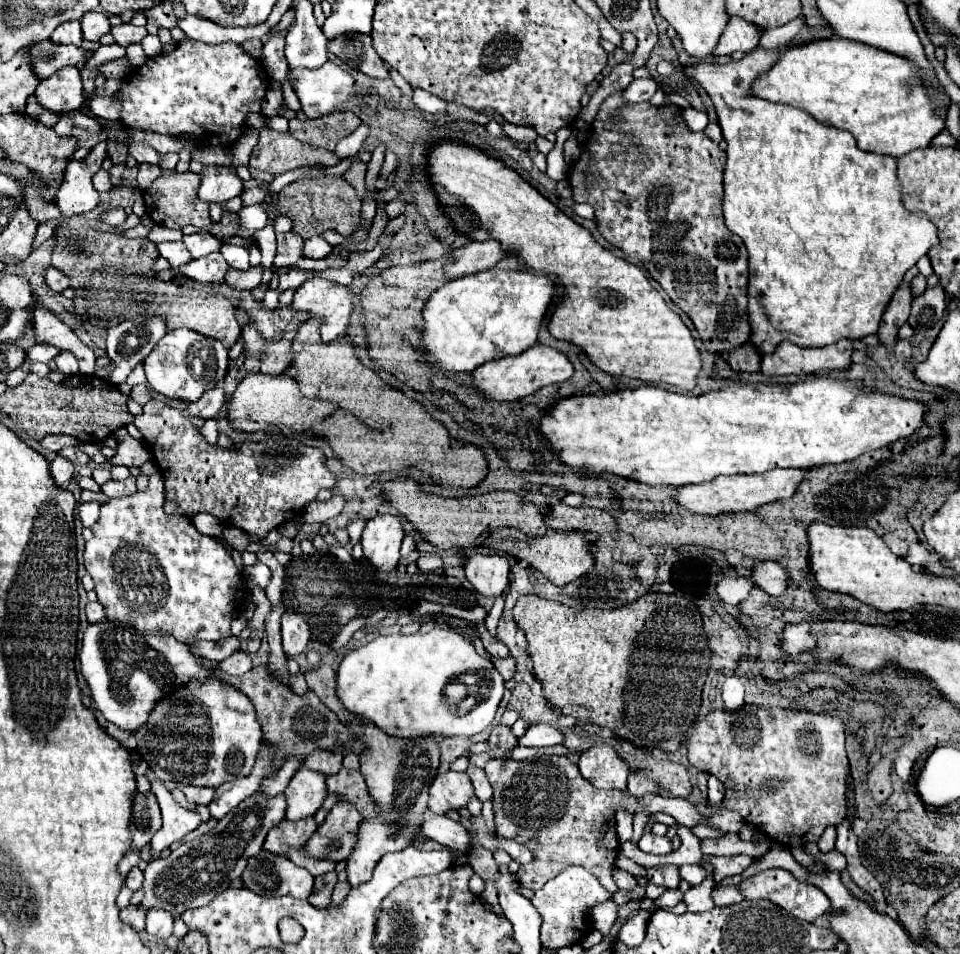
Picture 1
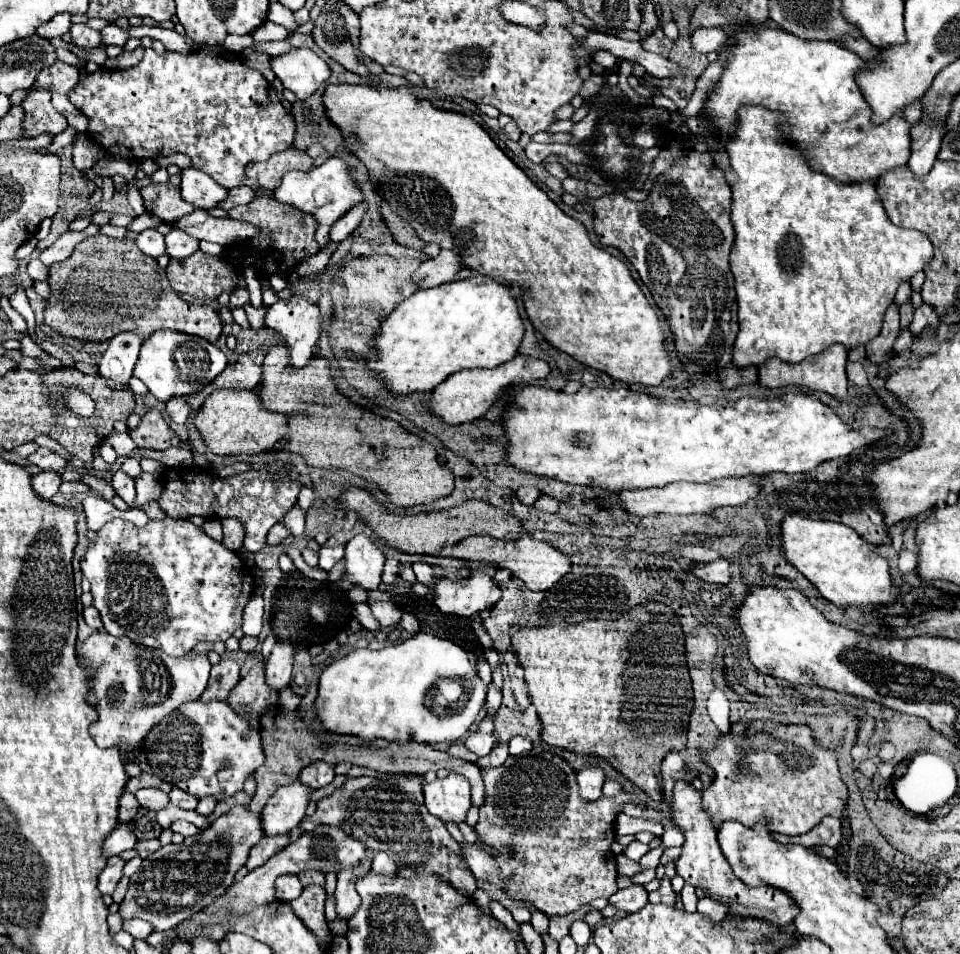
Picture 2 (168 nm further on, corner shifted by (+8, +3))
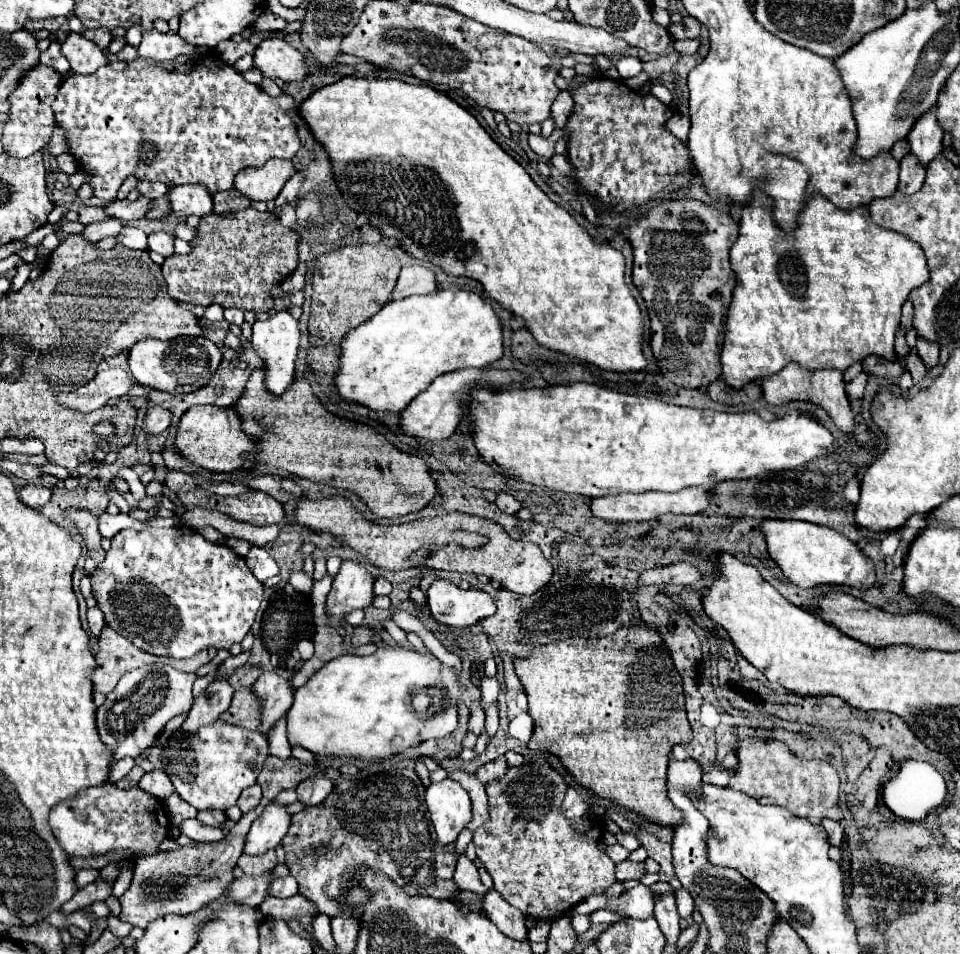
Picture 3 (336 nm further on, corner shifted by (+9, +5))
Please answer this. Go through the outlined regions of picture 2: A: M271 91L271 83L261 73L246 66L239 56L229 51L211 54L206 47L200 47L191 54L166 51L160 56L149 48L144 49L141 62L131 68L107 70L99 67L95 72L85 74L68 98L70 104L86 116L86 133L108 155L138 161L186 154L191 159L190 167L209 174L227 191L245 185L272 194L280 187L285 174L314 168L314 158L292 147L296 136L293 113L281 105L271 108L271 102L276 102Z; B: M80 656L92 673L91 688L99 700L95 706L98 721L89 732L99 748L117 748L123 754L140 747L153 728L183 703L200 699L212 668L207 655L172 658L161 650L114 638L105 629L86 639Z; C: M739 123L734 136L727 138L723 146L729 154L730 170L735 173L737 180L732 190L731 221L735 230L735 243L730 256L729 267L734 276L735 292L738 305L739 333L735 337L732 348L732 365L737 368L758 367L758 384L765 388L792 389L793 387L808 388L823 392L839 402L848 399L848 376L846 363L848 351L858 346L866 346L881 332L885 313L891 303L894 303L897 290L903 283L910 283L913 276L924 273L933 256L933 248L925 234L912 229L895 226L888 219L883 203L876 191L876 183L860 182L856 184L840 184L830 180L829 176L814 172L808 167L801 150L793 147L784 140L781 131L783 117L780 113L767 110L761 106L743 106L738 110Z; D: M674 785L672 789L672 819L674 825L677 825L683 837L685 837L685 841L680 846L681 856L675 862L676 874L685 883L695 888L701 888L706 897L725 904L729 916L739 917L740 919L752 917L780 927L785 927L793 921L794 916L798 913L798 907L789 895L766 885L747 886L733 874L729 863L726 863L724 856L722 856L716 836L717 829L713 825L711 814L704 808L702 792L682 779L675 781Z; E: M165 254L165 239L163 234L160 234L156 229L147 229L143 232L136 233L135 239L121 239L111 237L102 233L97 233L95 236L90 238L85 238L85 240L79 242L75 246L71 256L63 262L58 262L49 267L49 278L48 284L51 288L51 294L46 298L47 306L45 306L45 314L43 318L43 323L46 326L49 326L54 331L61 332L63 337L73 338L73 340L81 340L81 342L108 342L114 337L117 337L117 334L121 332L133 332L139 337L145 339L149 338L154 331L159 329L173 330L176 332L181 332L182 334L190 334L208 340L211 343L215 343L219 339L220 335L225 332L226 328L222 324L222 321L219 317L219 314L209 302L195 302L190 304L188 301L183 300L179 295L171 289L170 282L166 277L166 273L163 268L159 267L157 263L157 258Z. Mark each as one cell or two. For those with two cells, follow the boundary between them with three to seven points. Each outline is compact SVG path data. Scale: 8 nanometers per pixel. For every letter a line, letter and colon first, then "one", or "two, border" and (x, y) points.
A: two, border (291, 147), (273, 153), (264, 161), (250, 163), (244, 169), (242, 184)
B: one
C: two, border (848, 350), (840, 343), (833, 343), (798, 363), (783, 362), (770, 357), (758, 367)
D: one
E: two, border (134, 239), (136, 245), (143, 252), (156, 258)

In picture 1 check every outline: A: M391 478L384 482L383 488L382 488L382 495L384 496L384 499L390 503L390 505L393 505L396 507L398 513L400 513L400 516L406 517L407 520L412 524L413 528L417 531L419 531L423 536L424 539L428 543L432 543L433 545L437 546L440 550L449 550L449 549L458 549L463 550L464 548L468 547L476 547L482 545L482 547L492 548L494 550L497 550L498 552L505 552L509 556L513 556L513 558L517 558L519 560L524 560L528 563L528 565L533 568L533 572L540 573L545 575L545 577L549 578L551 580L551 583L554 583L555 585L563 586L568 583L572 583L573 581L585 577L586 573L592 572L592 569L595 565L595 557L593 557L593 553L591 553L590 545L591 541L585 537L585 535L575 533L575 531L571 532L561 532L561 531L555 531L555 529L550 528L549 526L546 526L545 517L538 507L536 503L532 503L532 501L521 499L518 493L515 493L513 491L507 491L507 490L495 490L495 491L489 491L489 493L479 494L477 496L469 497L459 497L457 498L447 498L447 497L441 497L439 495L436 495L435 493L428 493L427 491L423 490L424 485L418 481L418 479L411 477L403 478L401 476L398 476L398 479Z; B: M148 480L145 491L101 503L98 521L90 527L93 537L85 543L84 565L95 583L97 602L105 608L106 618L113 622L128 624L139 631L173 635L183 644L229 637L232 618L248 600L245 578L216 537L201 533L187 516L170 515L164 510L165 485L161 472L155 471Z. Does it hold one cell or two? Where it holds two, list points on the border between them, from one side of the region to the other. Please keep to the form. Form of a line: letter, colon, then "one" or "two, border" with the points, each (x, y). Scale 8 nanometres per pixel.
A: one
B: one

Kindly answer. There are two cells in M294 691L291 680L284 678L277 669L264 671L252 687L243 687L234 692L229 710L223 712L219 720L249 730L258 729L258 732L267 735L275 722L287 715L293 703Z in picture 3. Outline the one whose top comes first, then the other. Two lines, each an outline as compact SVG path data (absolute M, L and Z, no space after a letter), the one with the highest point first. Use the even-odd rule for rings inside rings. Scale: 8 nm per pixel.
M277 669L262 672L251 688L262 704L262 724L258 726L258 732L267 735L275 722L287 715L295 689L292 689L291 680L284 678Z
M243 687L234 692L229 710L220 719L232 725L257 730L262 724L262 704L253 688Z

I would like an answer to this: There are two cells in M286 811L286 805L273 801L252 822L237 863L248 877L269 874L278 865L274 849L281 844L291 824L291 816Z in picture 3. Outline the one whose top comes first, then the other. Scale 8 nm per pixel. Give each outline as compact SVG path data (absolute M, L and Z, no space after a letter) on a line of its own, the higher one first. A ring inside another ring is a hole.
M276 801L263 807L262 814L251 824L243 853L265 854L281 844L291 824L291 816L286 811L286 805Z
M274 849L267 850L265 854L251 855L242 853L237 865L242 868L248 877L260 877L269 874L278 865Z

